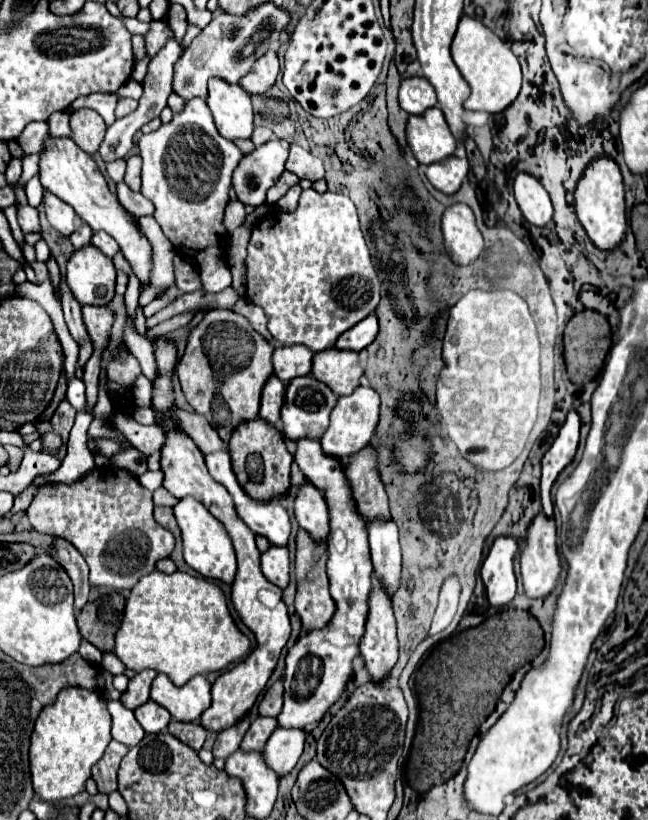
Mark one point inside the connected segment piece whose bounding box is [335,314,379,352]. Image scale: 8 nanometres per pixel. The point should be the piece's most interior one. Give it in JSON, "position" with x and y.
{"position":[360,337]}

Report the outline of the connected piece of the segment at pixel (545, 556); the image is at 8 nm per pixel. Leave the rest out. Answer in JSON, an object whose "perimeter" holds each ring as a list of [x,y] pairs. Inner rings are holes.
{"perimeter":[[[539,512],[525,530],[525,546],[519,554],[519,564],[521,564],[523,588],[529,598],[543,598],[555,588],[557,576],[561,572],[559,554],[557,554],[557,538],[555,538],[555,520],[547,518],[543,512]]]}

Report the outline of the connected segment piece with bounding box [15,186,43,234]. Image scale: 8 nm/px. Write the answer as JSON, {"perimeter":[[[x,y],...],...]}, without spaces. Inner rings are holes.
{"perimeter":[[[21,186],[15,188],[15,194],[17,194],[17,202],[19,202],[17,210],[19,210],[21,230],[23,230],[25,234],[31,234],[31,232],[41,234],[43,230],[41,230],[41,222],[39,222],[39,212],[37,212],[37,208],[31,208],[31,206],[27,204],[27,200],[25,200],[25,190],[23,190]]]}

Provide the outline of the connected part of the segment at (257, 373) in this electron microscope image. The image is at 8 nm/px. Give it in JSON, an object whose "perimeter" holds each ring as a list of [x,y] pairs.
{"perimeter":[[[209,310],[191,330],[177,376],[187,402],[217,428],[225,442],[237,424],[257,418],[261,388],[273,372],[271,354],[273,346],[251,328],[245,316],[233,310]]]}

